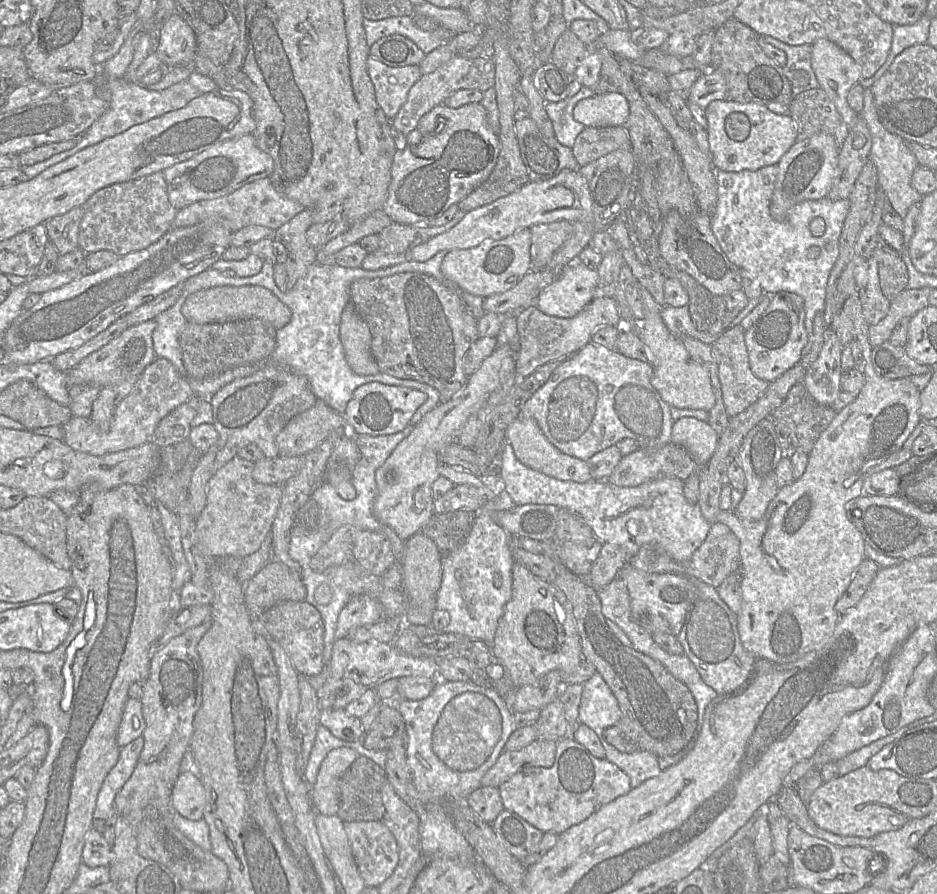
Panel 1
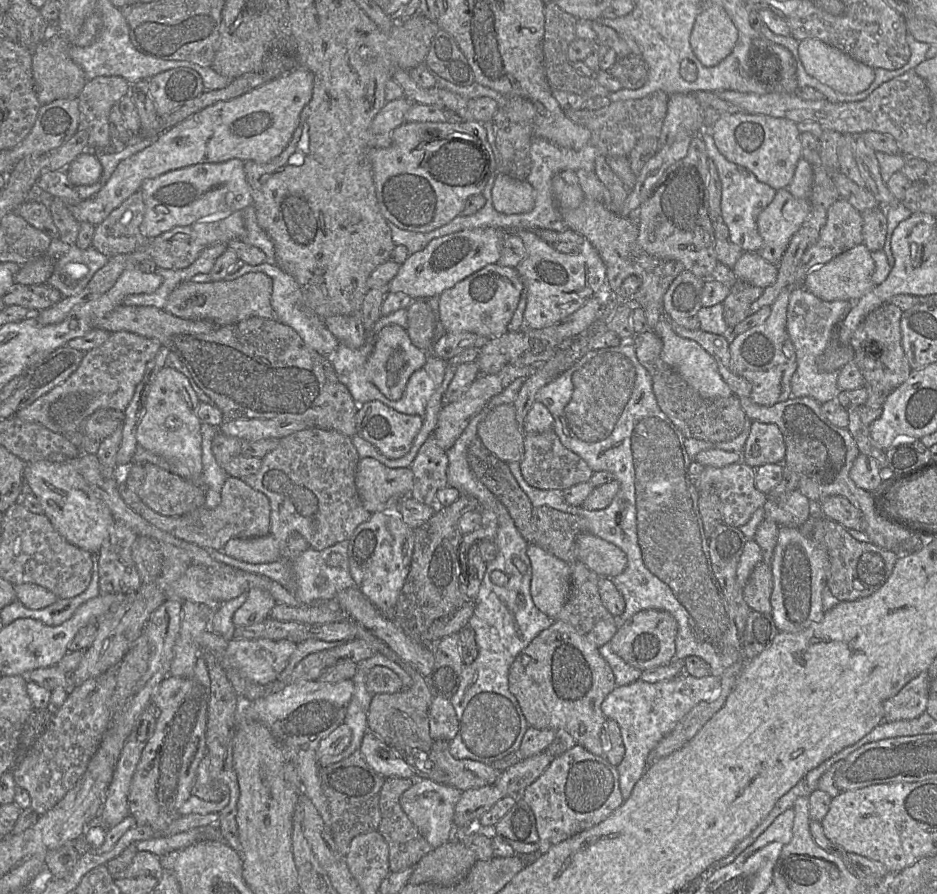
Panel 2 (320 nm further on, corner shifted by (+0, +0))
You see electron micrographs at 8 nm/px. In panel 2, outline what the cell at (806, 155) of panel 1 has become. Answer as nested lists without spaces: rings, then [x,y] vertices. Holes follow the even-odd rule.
[[[788,188],[777,190],[772,202],[757,217],[763,245],[756,253],[778,266],[790,240],[811,211],[808,199],[794,197]]]

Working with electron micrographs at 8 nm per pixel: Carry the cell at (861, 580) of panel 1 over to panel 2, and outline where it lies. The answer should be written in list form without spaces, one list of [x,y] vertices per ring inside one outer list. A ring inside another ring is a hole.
[[[825,516],[814,520],[811,539],[826,548],[830,561],[827,586],[840,602],[870,596],[881,588],[891,575],[898,558],[898,554],[893,551],[855,540],[846,528]]]

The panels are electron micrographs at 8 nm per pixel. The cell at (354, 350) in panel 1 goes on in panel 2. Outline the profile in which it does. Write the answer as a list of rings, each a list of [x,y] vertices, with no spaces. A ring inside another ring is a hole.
[[[390,324],[373,337],[373,350],[366,362],[366,376],[386,398],[396,401],[401,399],[411,375],[421,369],[427,359],[427,352],[412,344],[403,327]]]

